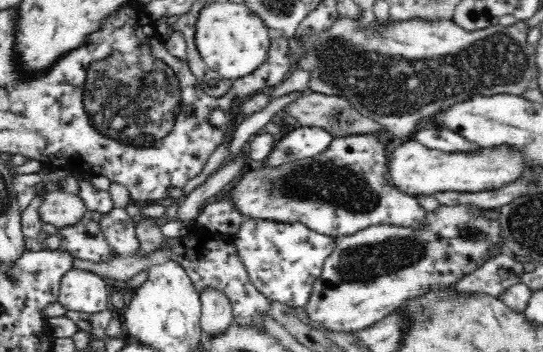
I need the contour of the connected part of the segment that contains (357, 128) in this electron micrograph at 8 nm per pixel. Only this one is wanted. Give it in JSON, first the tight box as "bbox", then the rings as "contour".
{"bbox":[283,93,381,137],"contour":[[[311,93],[299,95],[294,101],[288,102],[283,108],[291,118],[295,118],[301,127],[324,128],[334,137],[347,137],[355,134],[379,134],[381,125],[366,116],[361,116],[352,104],[335,95]]]}

